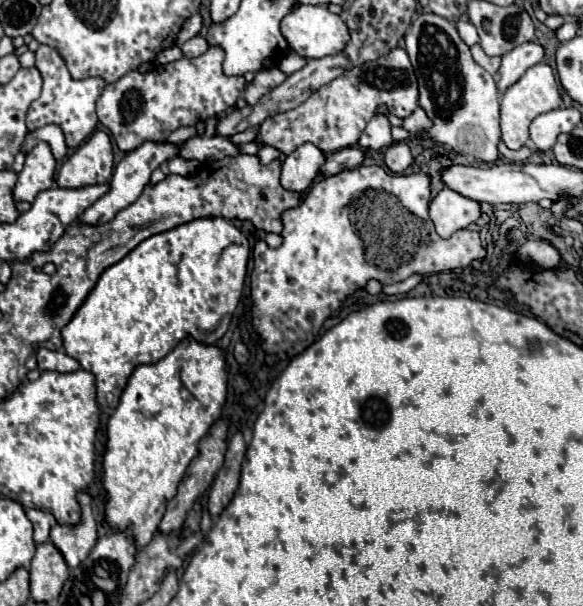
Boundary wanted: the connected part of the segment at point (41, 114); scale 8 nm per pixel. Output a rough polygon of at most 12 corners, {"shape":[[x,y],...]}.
{"shape":[[51,46],[37,48],[43,92],[27,128],[59,124],[77,148],[97,126],[103,78],[73,80]]}

